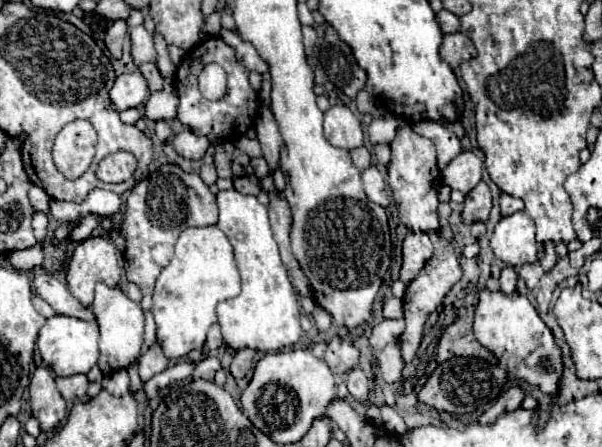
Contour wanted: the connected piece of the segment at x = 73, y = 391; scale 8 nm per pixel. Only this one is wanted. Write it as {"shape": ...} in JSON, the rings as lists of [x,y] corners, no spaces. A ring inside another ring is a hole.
{"shape":[[[74,374],[68,378],[56,376],[56,386],[60,390],[60,394],[64,396],[64,400],[74,400],[74,398],[84,398],[88,392],[88,376],[86,374]]]}

